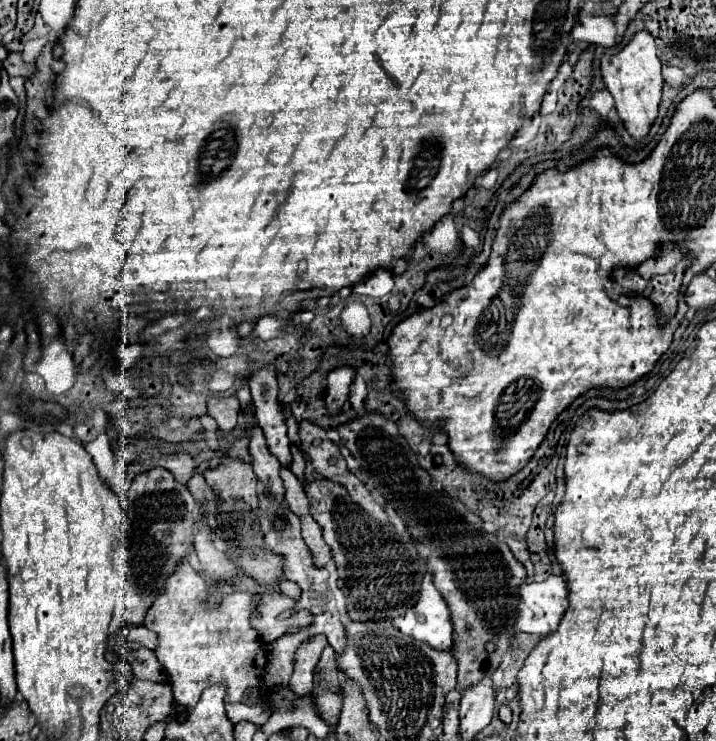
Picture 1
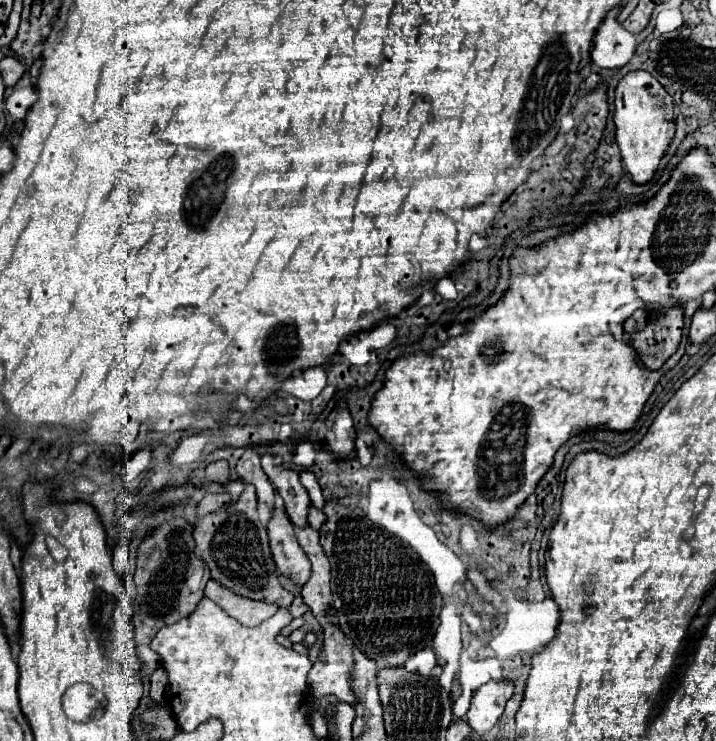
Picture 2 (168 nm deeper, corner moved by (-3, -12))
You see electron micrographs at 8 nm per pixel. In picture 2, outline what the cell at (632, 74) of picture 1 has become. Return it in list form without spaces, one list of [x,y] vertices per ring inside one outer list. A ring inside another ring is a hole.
[[[647,70],[627,72],[615,88],[615,128],[623,164],[637,184],[651,180],[675,134],[673,100],[667,90]]]

